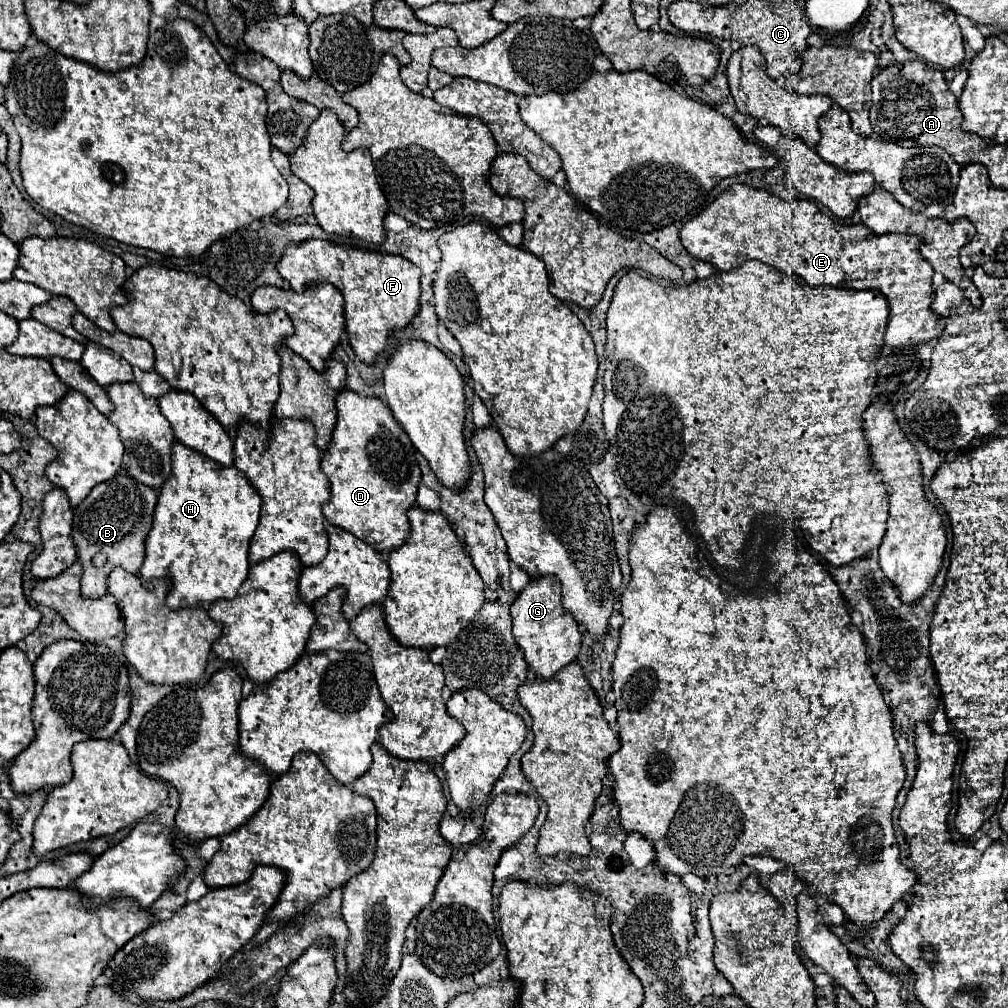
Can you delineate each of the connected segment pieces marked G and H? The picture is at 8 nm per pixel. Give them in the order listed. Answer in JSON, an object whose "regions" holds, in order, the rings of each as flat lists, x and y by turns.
{"regions":[[[554,577,530,581,512,605,512,633,522,649,528,667,538,679,552,679,562,667,570,665,580,651,580,629,570,613,560,603,560,583]],[[174,443,172,447,172,475,168,483,160,489,160,497,154,509,152,529,146,537,144,565,140,567,140,581,148,587,154,579,168,579,170,589,166,595,166,605,170,609,212,605,218,599,234,599,240,585,248,577,248,543,258,527,260,517,260,497,252,485,234,467,218,467,212,459]]]}

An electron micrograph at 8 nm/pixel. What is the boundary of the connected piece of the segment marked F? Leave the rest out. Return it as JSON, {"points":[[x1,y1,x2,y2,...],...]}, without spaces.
{"points":[[310,239,288,247,286,255,278,263,278,271,296,293,304,293,314,281,326,281,344,295,350,345,356,357,366,365,372,365,378,359,378,353,384,353,390,345,390,335,406,329,420,311,420,269,400,255]]}

